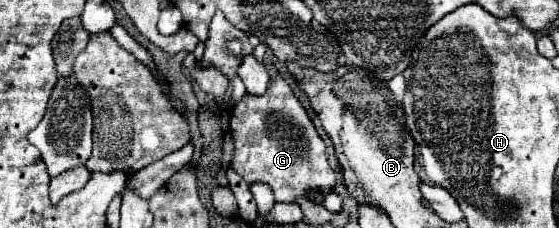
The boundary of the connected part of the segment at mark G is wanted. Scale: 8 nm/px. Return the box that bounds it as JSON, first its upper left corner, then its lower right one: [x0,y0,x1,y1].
[229,78,337,202]

